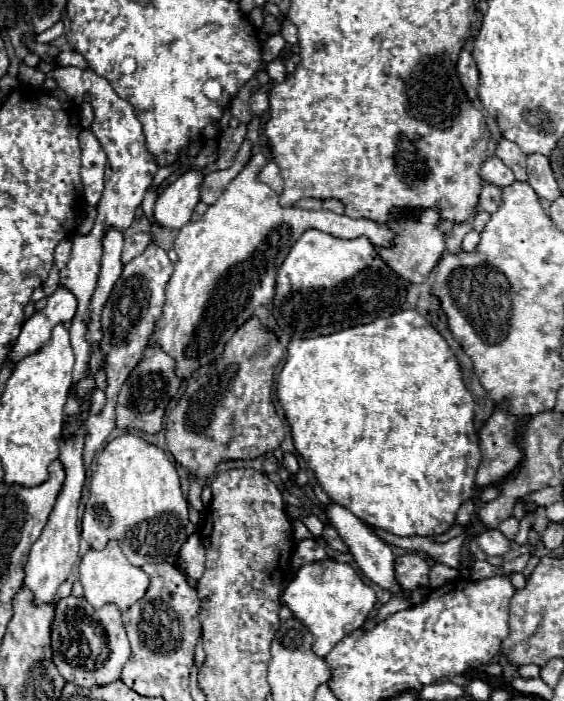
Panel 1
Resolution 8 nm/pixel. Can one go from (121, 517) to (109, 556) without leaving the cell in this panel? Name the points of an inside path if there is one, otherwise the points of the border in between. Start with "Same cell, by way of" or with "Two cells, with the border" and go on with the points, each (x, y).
Two cells, with the border (87, 548), (99, 551), (103, 550), (111, 540), (119, 541), (125, 558), (133, 566), (142, 567)

